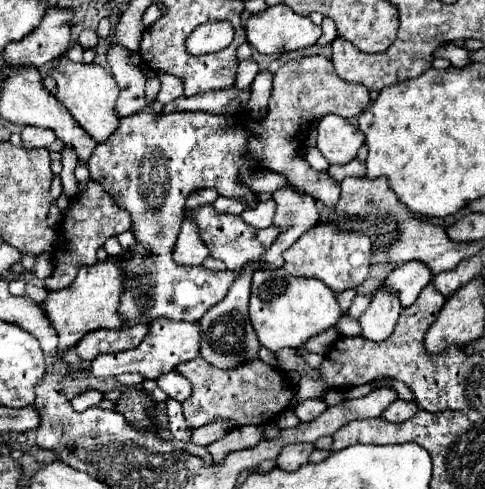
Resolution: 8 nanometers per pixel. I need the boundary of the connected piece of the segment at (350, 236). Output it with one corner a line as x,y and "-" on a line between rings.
320,220
316,226
304,232
304,236
300,236
288,250
284,250
284,268
292,276
318,278
334,292
342,292
346,288
356,288
368,278
370,250
372,240
368,238
368,234
342,230
334,222

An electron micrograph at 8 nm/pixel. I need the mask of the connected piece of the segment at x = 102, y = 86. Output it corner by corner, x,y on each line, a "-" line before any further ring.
62,56
54,62
54,68
48,72
56,80
56,98
66,106
72,118
98,142
104,142
118,124
118,116
114,114
114,102
120,94
114,76
96,62
72,62
68,56

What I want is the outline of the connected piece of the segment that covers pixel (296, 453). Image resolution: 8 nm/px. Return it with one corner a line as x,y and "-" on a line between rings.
290,444
290,446
284,446
280,456
276,458
276,464
278,464
278,468
282,468
286,472
298,470
300,466
308,464
308,458
310,458
310,454
314,450
316,450
314,444

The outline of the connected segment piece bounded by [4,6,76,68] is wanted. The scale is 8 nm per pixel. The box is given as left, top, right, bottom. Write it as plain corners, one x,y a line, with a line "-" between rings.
48,8
40,26
34,28
24,40
8,44
4,58
12,66
44,66
68,50
72,30
72,8

